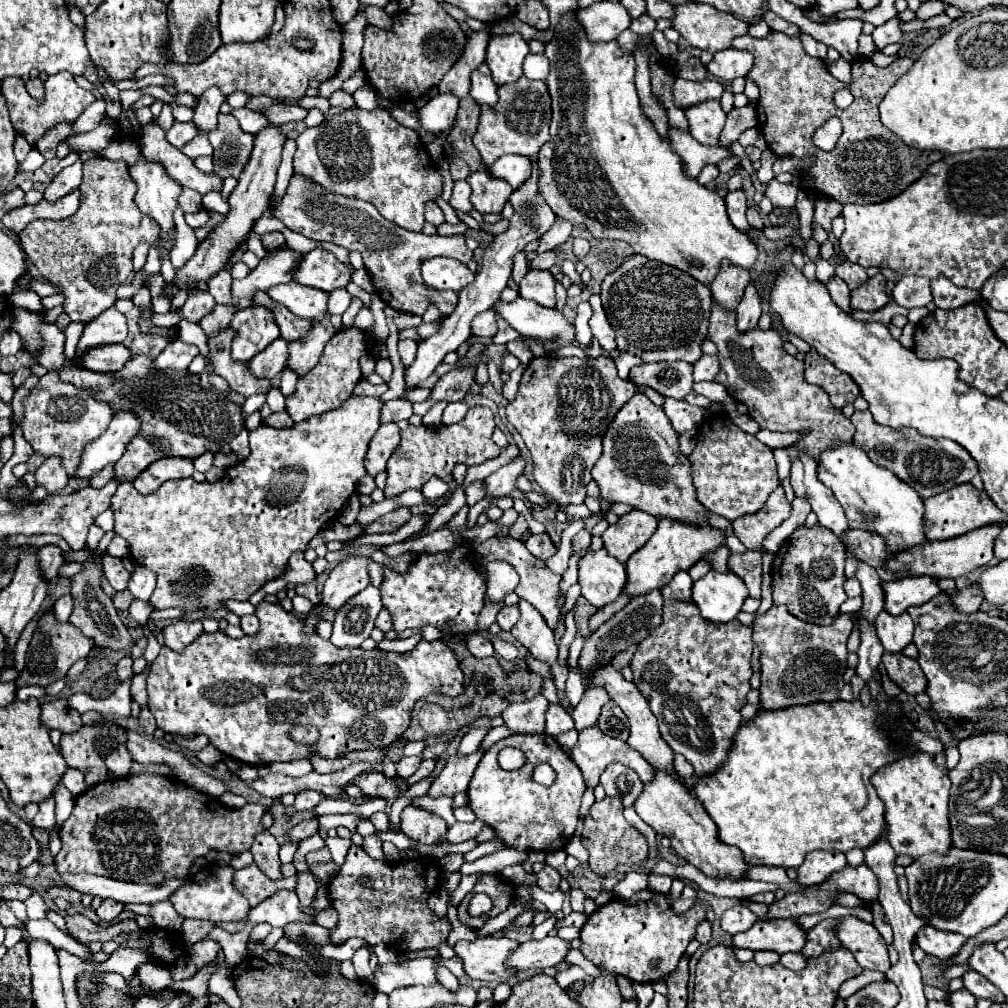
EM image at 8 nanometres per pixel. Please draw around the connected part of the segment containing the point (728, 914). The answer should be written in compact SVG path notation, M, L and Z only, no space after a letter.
M736 904L734 908L726 910L720 924L722 930L726 930L728 934L738 934L738 932L746 932L754 922L756 922L756 914L752 914L744 904Z

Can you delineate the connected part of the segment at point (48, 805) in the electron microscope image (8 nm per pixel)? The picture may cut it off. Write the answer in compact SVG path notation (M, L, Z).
M54 798L46 800L40 804L40 812L36 814L36 818L32 820L36 828L42 828L42 830L52 830L56 826L56 820L54 820Z

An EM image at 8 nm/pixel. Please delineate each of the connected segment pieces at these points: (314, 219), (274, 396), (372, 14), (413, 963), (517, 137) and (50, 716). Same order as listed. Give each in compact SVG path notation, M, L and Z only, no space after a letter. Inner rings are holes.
M292 174L284 196L278 202L270 202L270 206L272 216L284 222L284 226L292 232L300 232L314 242L330 242L346 250L358 250L364 258L364 268L368 270L378 296L394 310L422 316L428 304L436 304L442 316L454 312L458 294L452 290L428 290L422 282L420 266L424 260L436 256L468 262L472 252L468 250L464 236L426 236L422 232L408 232L400 226L396 228L392 222L382 218L370 202L334 194L316 182L302 178L300 174Z
M270 386L272 390L268 390L268 406L272 408L272 412L280 412L280 410L284 410L284 396L282 396L282 392L278 390L278 388L274 388L274 386Z
M366 8L366 18L372 26L378 26L382 30L390 30L392 28L392 18L384 12L384 8Z
M416 958L416 960L406 960L406 962L390 962L390 964L380 964L374 972L374 980L378 986L378 992L390 994L396 988L406 988L406 986L432 986L436 984L436 966L432 958Z
M520 78L514 84L504 84L498 88L498 102L494 106L484 106L474 134L474 146L478 148L486 166L492 166L504 154L520 154L534 158L544 142L548 142L548 122L550 122L550 98L544 82Z
M68 698L46 700L42 704L42 722L48 728L58 728L62 732L78 732L82 728L80 712L68 706Z

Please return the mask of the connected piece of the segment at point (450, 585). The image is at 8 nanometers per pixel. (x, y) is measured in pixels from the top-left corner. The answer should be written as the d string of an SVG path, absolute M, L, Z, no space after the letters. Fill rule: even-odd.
M462 544L458 550L446 554L420 554L406 574L396 574L384 566L384 580L380 584L380 592L384 606L392 614L394 630L404 632L408 628L416 630L424 624L434 624L442 634L448 636L476 632L478 614L484 606L486 584L478 576L474 562L474 550Z

